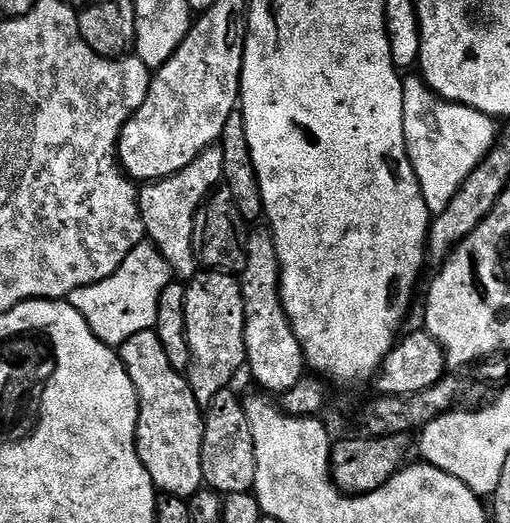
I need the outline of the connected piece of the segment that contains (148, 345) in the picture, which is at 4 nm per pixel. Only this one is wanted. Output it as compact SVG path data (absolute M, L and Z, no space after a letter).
M157 329L136 332L120 348L120 357L138 393L138 455L161 493L189 499L203 489L203 407L198 405L187 375L172 368Z

